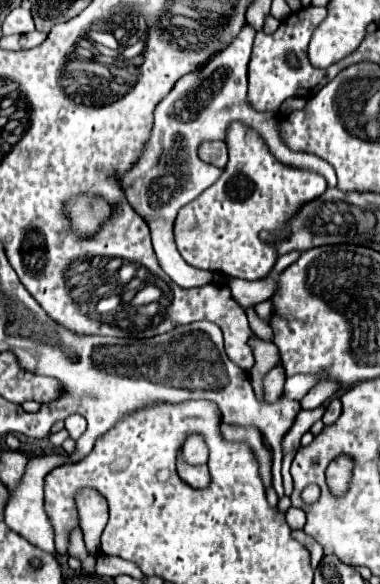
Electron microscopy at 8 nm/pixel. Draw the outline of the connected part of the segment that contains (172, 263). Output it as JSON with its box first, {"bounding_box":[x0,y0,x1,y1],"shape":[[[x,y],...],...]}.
{"bounding_box":[116,26,336,288],"shape":[[[246,26],[238,34],[238,38],[228,48],[224,48],[220,54],[216,54],[206,66],[202,66],[200,70],[196,70],[192,74],[182,76],[176,82],[176,86],[170,90],[170,94],[156,106],[152,134],[142,150],[142,154],[134,162],[132,170],[128,170],[124,174],[122,172],[116,174],[128,204],[132,206],[134,212],[138,212],[146,220],[146,224],[152,232],[154,252],[158,256],[162,270],[182,288],[196,288],[196,286],[204,286],[204,284],[212,282],[210,272],[192,268],[190,264],[184,262],[184,258],[180,256],[180,252],[176,250],[176,244],[174,244],[172,222],[176,220],[176,214],[182,206],[186,206],[188,202],[198,198],[222,174],[222,170],[218,170],[206,162],[200,162],[196,150],[198,150],[200,142],[220,138],[220,134],[216,136],[216,130],[224,130],[224,120],[226,120],[226,126],[234,120],[240,120],[240,122],[252,126],[270,144],[268,148],[276,156],[276,160],[296,166],[296,168],[308,168],[308,170],[320,172],[328,180],[328,186],[336,186],[334,168],[326,160],[322,160],[314,154],[308,154],[308,152],[294,152],[286,146],[286,142],[282,140],[282,134],[280,134],[280,124],[278,124],[276,112],[258,112],[258,110],[252,110],[252,106],[248,104],[246,70],[248,70],[254,34],[256,32]]]}

